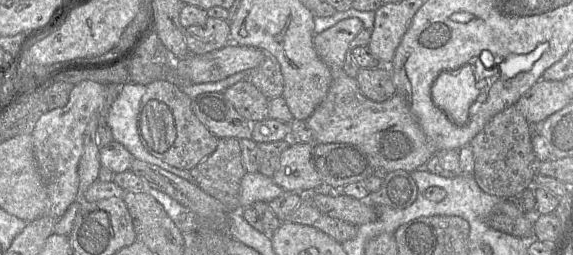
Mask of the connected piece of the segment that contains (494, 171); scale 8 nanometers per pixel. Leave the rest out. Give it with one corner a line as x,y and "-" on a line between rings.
515,105
496,114
471,140
473,152
473,177
477,185
487,194
502,199
513,199
531,186
537,174
537,162
532,149
532,126
526,121

